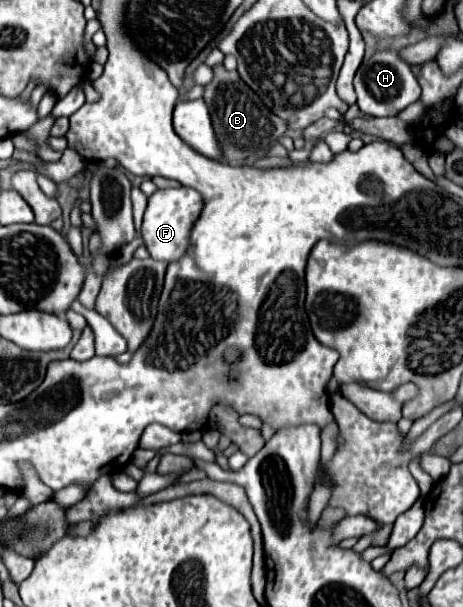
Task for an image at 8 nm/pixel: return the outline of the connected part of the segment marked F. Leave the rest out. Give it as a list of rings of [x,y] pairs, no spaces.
[[[177,187],[177,189],[155,191],[149,197],[149,205],[141,227],[141,235],[145,239],[145,247],[149,255],[157,261],[167,261],[167,263],[183,257],[189,245],[189,231],[197,221],[197,217],[201,215],[201,209],[203,209],[203,199],[195,189]]]

